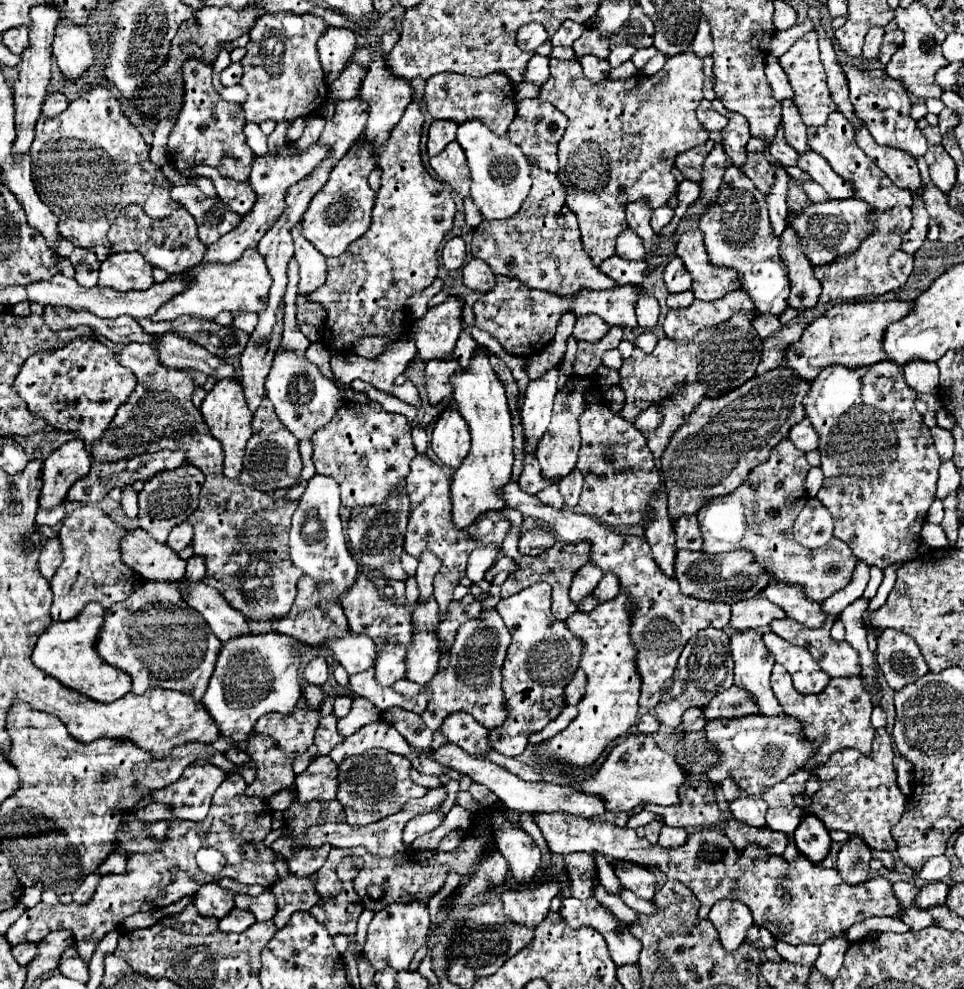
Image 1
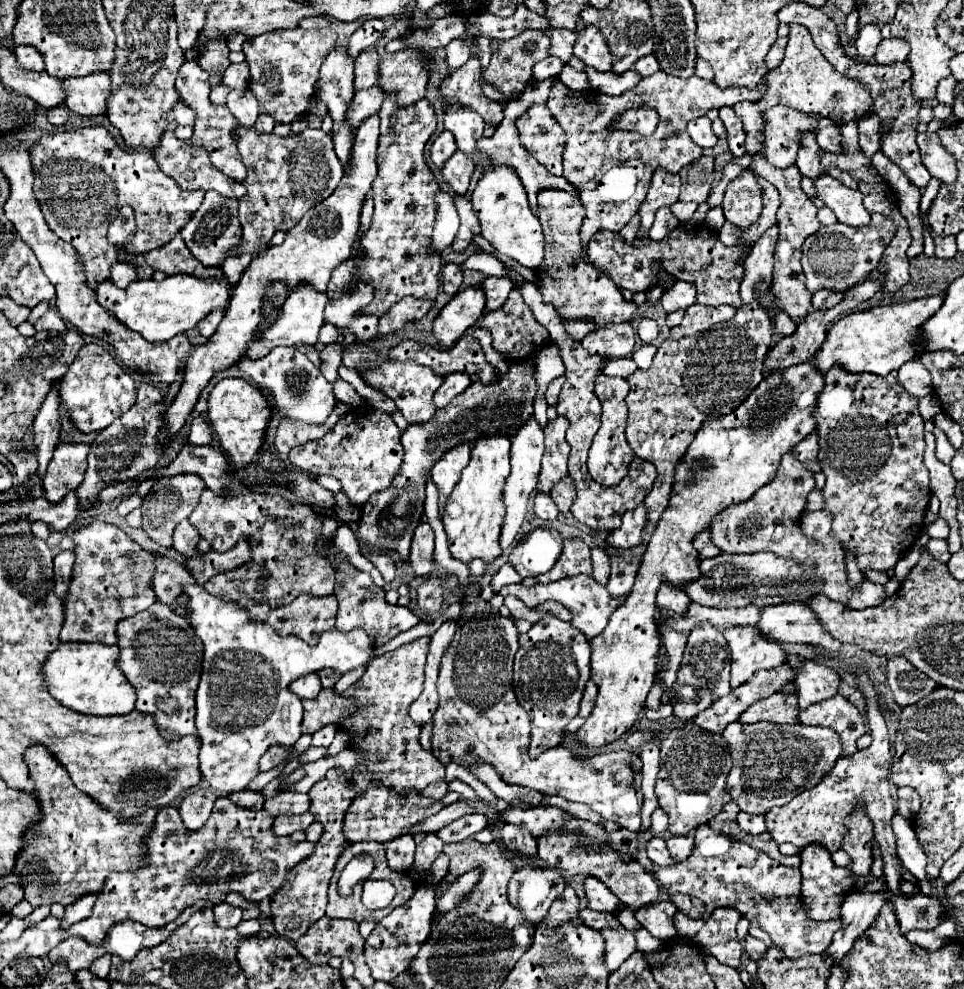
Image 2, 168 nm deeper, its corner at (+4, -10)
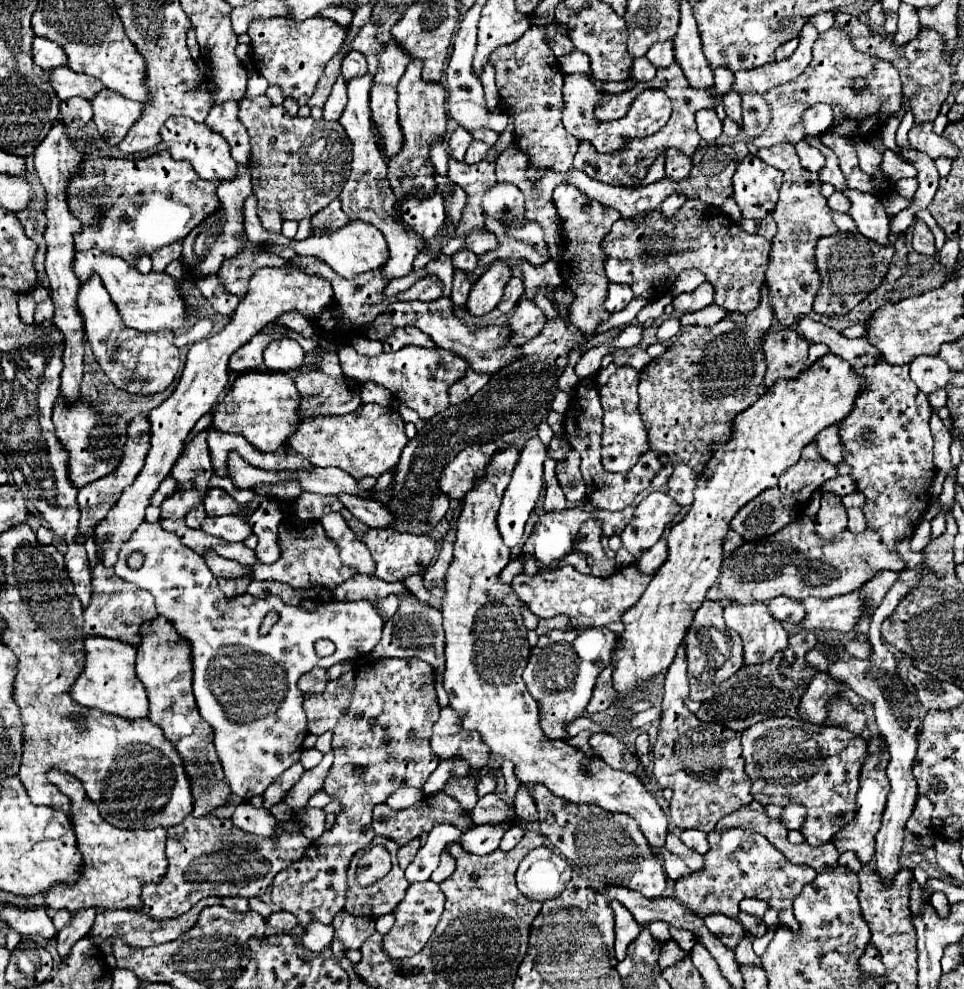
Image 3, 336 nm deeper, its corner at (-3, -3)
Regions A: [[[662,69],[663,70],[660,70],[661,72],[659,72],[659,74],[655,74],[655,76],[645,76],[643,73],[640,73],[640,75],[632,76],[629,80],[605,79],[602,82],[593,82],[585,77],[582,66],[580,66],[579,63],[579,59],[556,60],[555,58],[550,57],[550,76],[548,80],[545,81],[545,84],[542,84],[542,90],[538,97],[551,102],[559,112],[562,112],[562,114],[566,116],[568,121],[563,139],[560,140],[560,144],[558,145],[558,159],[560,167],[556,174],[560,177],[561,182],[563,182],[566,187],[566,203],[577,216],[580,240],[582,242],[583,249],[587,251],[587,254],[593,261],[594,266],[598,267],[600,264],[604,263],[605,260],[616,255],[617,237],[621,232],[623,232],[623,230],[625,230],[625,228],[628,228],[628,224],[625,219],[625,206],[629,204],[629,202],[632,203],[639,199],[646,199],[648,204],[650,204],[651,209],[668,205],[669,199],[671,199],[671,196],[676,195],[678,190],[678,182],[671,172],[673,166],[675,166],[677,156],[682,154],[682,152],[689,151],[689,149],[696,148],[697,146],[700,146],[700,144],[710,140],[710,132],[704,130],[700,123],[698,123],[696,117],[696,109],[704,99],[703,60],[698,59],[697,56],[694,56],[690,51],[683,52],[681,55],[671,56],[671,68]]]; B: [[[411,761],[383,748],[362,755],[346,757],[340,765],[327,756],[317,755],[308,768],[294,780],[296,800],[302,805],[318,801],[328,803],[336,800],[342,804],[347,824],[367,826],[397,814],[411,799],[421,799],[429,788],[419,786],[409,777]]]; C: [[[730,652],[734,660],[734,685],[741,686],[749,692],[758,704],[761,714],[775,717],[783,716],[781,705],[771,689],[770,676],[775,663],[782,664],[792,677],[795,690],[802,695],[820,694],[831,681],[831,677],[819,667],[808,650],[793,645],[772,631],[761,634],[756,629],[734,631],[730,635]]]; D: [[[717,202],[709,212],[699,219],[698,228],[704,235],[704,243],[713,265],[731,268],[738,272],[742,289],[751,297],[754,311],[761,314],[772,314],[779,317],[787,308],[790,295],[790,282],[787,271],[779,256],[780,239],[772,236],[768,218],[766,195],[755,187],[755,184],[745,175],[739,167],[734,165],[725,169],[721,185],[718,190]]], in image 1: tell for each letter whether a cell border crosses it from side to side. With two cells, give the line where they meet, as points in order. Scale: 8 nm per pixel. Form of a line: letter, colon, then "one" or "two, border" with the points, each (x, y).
A: one
B: two, border (338, 765), (339, 788), (335, 796), (336, 798)
C: two, border (763, 635), (763, 643), (776, 662)
D: one

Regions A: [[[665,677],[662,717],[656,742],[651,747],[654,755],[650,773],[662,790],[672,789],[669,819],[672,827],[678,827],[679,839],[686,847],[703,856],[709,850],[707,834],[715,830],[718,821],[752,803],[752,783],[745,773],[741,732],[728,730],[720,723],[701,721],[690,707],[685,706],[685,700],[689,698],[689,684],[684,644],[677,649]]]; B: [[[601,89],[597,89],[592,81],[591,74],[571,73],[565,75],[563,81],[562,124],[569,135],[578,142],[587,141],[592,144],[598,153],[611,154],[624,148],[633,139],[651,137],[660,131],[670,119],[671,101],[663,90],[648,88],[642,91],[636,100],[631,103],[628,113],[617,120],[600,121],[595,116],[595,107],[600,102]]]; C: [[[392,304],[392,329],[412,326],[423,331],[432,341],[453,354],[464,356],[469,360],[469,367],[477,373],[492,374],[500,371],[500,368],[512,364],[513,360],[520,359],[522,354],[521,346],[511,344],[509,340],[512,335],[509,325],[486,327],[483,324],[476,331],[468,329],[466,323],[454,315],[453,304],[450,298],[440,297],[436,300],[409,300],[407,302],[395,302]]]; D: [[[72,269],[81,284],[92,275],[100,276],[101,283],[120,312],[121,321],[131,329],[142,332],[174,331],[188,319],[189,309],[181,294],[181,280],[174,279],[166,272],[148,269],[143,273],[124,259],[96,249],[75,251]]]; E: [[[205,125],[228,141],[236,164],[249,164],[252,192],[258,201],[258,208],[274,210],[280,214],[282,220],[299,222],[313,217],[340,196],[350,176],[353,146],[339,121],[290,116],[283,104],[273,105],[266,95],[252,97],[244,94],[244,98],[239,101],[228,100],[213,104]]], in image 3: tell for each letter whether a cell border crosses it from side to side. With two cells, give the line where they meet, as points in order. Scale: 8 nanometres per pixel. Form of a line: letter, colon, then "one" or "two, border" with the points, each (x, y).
A: two, border (678, 831), (694, 827), (706, 834)
B: one
C: one
D: one
E: two, border (238, 101), (237, 117), (247, 132), (250, 147), (249, 163)

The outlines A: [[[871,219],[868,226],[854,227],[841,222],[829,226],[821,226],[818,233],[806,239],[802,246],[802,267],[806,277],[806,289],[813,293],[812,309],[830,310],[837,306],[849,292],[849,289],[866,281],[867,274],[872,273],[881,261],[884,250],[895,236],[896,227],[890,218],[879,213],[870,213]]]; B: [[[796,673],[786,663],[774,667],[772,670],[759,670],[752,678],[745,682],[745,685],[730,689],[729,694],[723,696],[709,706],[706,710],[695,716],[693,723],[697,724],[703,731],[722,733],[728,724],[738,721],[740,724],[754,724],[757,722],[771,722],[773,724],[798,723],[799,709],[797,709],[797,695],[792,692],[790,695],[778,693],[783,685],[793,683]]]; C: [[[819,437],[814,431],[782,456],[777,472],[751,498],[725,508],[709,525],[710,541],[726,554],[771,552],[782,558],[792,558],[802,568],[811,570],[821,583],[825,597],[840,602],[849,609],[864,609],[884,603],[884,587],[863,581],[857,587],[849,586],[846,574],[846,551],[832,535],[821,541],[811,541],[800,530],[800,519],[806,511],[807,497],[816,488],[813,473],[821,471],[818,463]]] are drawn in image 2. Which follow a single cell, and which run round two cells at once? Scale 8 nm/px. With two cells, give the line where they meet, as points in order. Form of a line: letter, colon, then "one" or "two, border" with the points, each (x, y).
A: two, border (848, 289), (822, 288), (813, 293)
B: two, border (777, 693), (775, 692), (767, 697), (757, 699), (736, 718), (737, 720)
C: two, border (791, 451), (792, 455), (812, 473)

